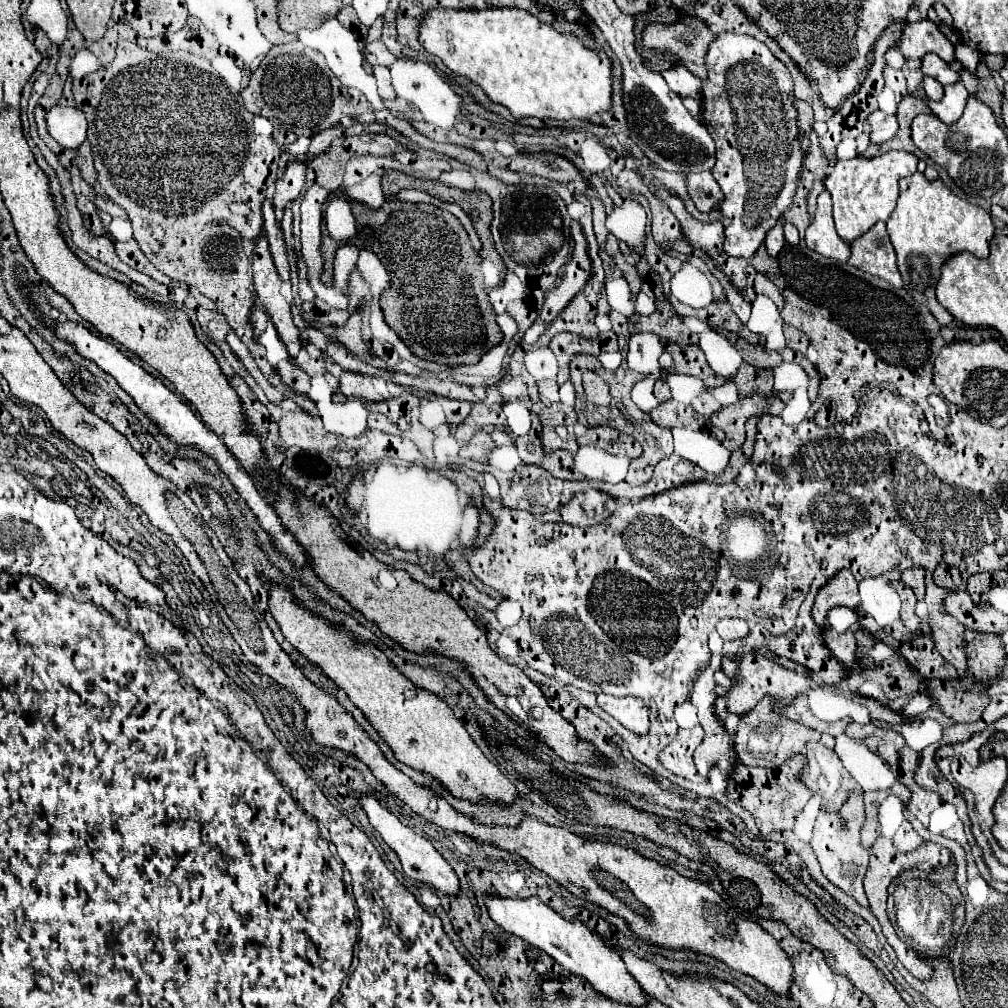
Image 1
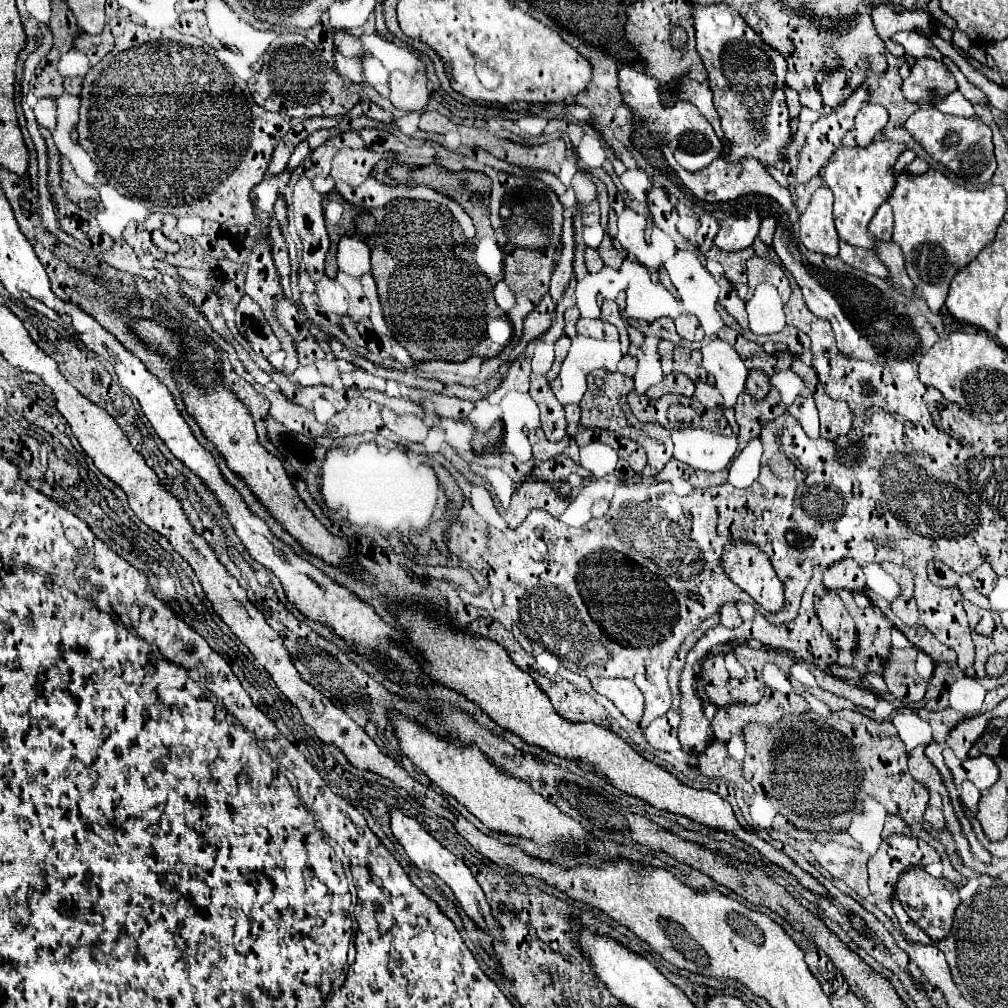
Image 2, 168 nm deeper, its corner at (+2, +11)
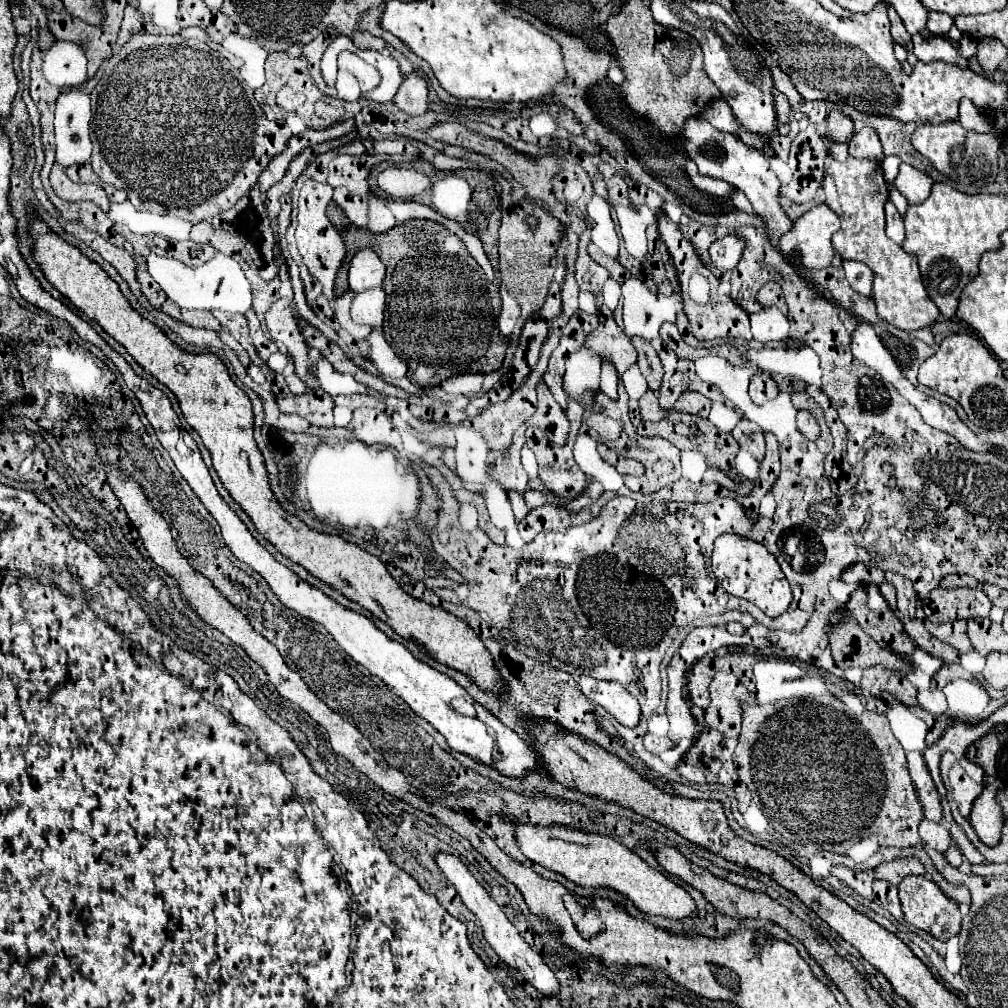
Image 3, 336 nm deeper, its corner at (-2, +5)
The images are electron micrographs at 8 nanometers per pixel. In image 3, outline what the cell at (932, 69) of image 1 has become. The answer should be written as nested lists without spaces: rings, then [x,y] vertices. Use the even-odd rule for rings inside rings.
[[[914,35],[912,45],[914,45],[914,55],[920,61],[926,61],[926,63],[946,61],[946,63],[954,63],[956,67],[968,68],[968,62],[958,53],[958,49],[944,37]]]

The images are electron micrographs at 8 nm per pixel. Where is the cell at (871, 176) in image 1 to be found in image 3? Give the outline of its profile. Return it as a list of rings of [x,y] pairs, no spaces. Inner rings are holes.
[[[848,157],[844,163],[830,161],[822,181],[826,193],[826,205],[840,217],[840,231],[834,233],[832,245],[842,259],[854,259],[866,263],[874,273],[874,301],[878,315],[890,325],[906,331],[928,327],[938,317],[938,307],[926,295],[916,257],[904,253],[904,249],[892,243],[884,233],[884,203],[888,201],[888,183],[878,161]]]

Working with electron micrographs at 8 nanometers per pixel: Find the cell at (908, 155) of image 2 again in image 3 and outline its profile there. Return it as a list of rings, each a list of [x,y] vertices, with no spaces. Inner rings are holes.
[[[890,155],[890,157],[886,157],[886,159],[882,161],[882,169],[884,169],[884,179],[886,179],[886,183],[894,181],[894,177],[898,175],[900,163],[902,163],[902,161],[900,161],[898,157],[894,157],[894,155]]]

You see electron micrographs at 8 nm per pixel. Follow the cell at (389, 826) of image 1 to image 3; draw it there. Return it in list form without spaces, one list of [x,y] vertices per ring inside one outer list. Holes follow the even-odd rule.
[[[436,853],[434,855],[436,859],[436,865],[440,867],[440,871],[446,875],[446,879],[456,887],[462,903],[476,915],[482,931],[484,931],[484,939],[488,941],[488,945],[496,951],[496,955],[510,967],[514,967],[516,971],[522,973],[522,977],[534,985],[542,995],[556,995],[558,993],[558,979],[554,977],[554,973],[550,971],[550,967],[544,963],[544,959],[520,937],[518,929],[506,919],[504,911],[492,901],[492,897],[486,893],[486,889],[474,879],[474,875],[466,869],[466,865],[454,857],[454,855],[448,855],[448,853]]]

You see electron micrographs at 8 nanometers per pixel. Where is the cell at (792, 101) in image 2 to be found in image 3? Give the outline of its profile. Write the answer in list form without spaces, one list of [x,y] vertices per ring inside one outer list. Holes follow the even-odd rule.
[[[778,89],[774,91],[774,105],[776,105],[776,113],[778,113],[778,123],[780,123],[778,133],[788,135],[790,133],[790,101]]]

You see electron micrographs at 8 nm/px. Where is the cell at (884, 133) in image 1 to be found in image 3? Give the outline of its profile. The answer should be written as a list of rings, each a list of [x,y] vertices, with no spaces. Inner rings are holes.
[[[864,127],[860,133],[856,133],[848,145],[850,145],[848,153],[856,159],[874,159],[874,161],[884,159],[878,133],[872,127]]]

